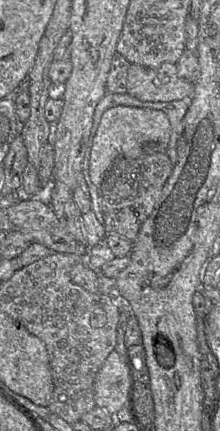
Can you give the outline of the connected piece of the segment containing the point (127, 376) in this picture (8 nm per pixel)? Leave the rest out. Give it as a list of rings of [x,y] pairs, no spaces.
[[[113,350],[101,366],[94,383],[96,406],[116,415],[131,403],[133,380],[131,367]]]

